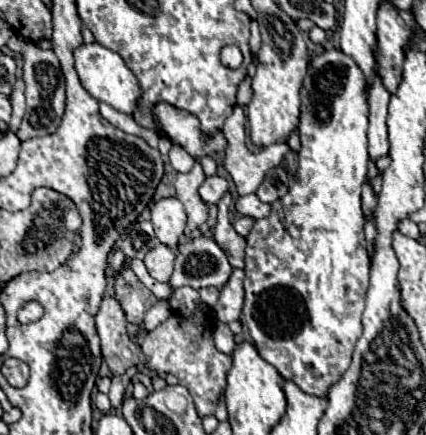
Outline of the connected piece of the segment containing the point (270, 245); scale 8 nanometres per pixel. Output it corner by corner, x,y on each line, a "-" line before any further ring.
330,49
330,51
324,51
322,55
312,59
300,97
302,97
302,105
300,105
300,139
302,139
300,167
296,171
294,185
288,189
288,195
280,197
272,205
270,217
258,219
254,223
250,235
246,237
246,241
248,241
246,267
244,267
244,271
246,271
246,279
244,279
246,301
244,301
244,313
240,317
240,323
244,323
248,327
250,337
254,341
258,353
278,369
282,379
296,383
308,395
326,397
328,389
344,375
344,371
348,369
348,363
352,361
354,343
362,333
360,317
362,317
362,311
364,311
364,299
366,299
366,291
368,291
370,261
368,261
366,239
364,239
364,223
366,221
364,221
364,215
362,215
362,209
360,209
360,189
362,189
362,183
366,181
366,173
368,173
368,137
366,137
366,131
368,131
368,95
364,93
364,75
360,73
358,65
350,57
344,57
344,53
340,53
340,49

